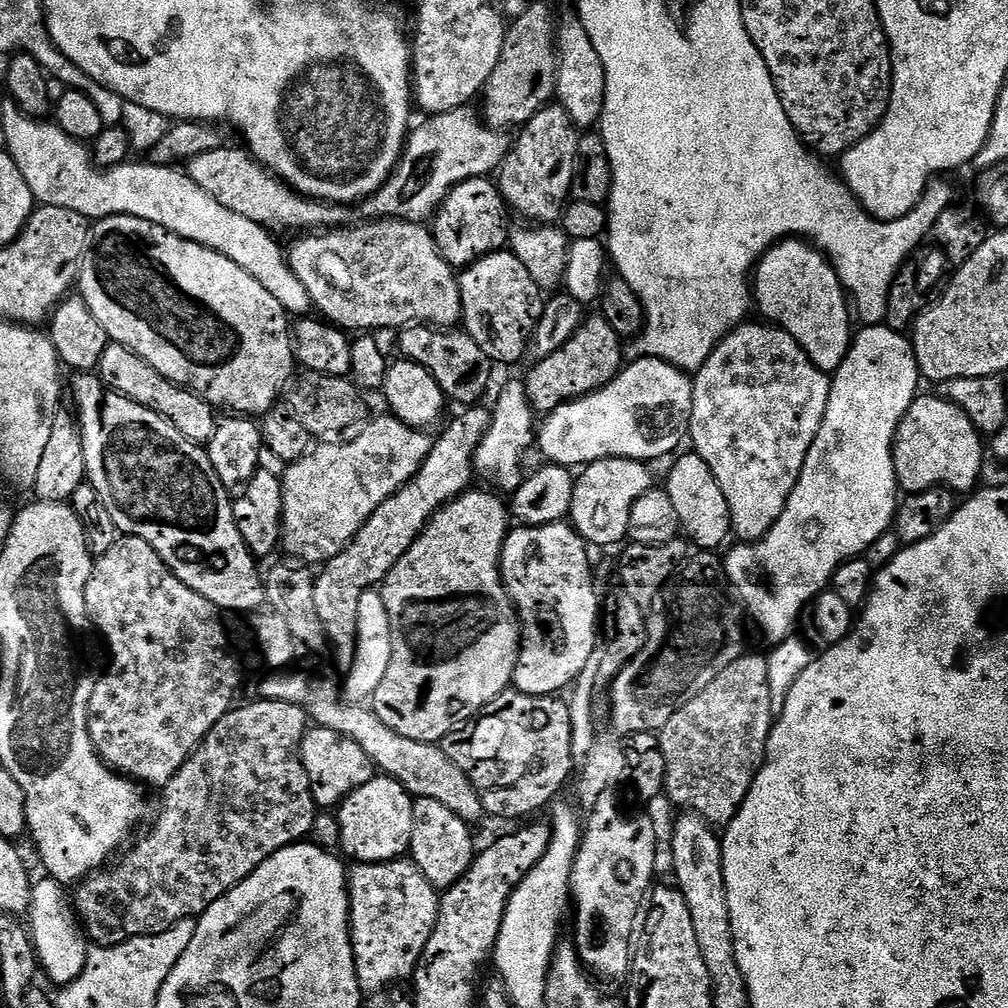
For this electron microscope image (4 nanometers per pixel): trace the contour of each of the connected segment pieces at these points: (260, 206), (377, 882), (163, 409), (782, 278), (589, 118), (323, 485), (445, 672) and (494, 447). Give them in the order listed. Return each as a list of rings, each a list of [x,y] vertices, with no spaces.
[[[465,106],[441,116],[429,115],[425,124],[417,123],[404,145],[404,155],[387,183],[373,196],[367,196],[352,207],[326,204],[295,192],[243,147],[225,146],[210,150],[210,154],[198,154],[198,158],[187,165],[186,171],[195,184],[202,186],[210,198],[222,202],[226,210],[234,210],[234,214],[242,214],[242,218],[250,218],[250,222],[258,222],[263,228],[277,233],[308,234],[313,230],[331,230],[369,220],[405,220],[424,224],[435,217],[440,203],[450,195],[454,186],[470,178],[491,177],[508,156],[510,140],[504,137],[507,135],[488,127],[481,113],[474,109]]]
[[[410,858],[387,860],[381,864],[356,862],[351,865],[348,872],[348,927],[352,933],[352,953],[361,993],[380,992],[387,984],[396,984],[407,976],[409,979],[415,973],[439,913],[438,889],[426,882],[426,874],[422,874]]]
[[[109,343],[100,359],[98,375],[104,385],[112,391],[138,402],[138,406],[146,406],[154,410],[162,418],[166,418],[190,442],[207,446],[210,438],[214,438],[214,430],[218,423],[217,413],[210,402],[206,402],[198,393],[170,382],[150,362],[146,362],[138,354],[134,354],[126,346]]]
[[[789,238],[781,240],[769,252],[765,252],[754,269],[754,304],[757,309],[760,307],[760,312],[764,315],[761,317],[765,321],[786,329],[799,342],[814,366],[829,374],[836,373],[838,366],[842,366],[854,335],[854,327],[848,321],[850,300],[835,268],[819,248],[806,240]]]
[[[579,15],[559,17],[558,20],[558,67],[556,70],[555,99],[570,114],[570,118],[581,130],[592,130],[600,123],[604,112],[606,94],[606,70],[586,26],[582,26]]]
[[[383,414],[375,420],[369,419],[351,438],[343,442],[320,442],[307,452],[298,462],[287,465],[284,469],[282,486],[282,526],[280,539],[283,551],[297,556],[297,561],[308,566],[323,566],[330,558],[348,547],[348,543],[362,530],[362,526],[393,496],[426,462],[432,449],[433,437],[427,431],[403,424],[391,414]]]
[[[469,490],[462,493],[457,500],[451,500],[449,504],[445,504],[444,507],[434,513],[430,523],[424,527],[424,533],[417,538],[414,546],[410,546],[406,555],[396,563],[394,570],[390,570],[390,574],[384,579],[384,583],[379,589],[382,602],[385,603],[385,608],[391,619],[397,625],[408,624],[408,652],[412,655],[412,660],[400,658],[395,661],[389,673],[382,679],[382,684],[378,686],[377,692],[373,694],[370,707],[373,712],[378,714],[378,718],[382,718],[382,722],[386,722],[386,726],[390,726],[390,730],[398,730],[398,734],[402,734],[402,738],[414,738],[414,742],[440,744],[444,737],[456,731],[457,728],[467,724],[470,720],[475,720],[485,706],[494,702],[494,698],[498,698],[503,692],[509,691],[512,675],[520,657],[522,616],[516,605],[512,603],[512,598],[505,588],[500,573],[500,552],[504,549],[504,540],[508,537],[510,531],[510,512],[505,501],[503,504],[495,491],[476,491]]]
[[[523,379],[510,381],[500,392],[496,406],[492,408],[492,420],[487,434],[476,448],[473,467],[492,482],[499,491],[511,494],[524,481],[526,470],[522,468],[526,450],[536,442],[536,412],[529,402],[527,385]]]

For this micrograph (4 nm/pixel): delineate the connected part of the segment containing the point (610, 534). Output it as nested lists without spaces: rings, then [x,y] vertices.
[[[610,458],[587,465],[581,471],[584,473],[579,473],[570,523],[585,542],[608,548],[611,544],[623,545],[629,539],[630,514],[634,510],[634,502],[638,502],[642,494],[653,491],[654,488],[652,472],[648,468],[651,467],[642,460]]]

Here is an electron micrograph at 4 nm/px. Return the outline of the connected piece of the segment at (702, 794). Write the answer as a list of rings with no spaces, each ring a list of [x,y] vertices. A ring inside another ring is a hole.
[[[741,654],[694,702],[686,702],[670,722],[660,729],[658,735],[662,754],[666,758],[664,792],[680,810],[697,812],[713,826],[726,826],[736,817],[742,802],[750,794],[752,784],[764,766],[764,755],[772,733],[774,699],[771,692],[770,670],[764,656]]]

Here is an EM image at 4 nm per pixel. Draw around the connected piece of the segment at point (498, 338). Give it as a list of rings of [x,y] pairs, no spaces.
[[[501,250],[463,269],[458,279],[463,300],[462,326],[468,336],[474,338],[474,342],[486,351],[493,365],[516,364],[520,359],[523,361],[528,355],[528,344],[544,314],[546,303],[545,293],[530,276],[530,270],[526,270],[526,266],[518,262],[512,251]]]

